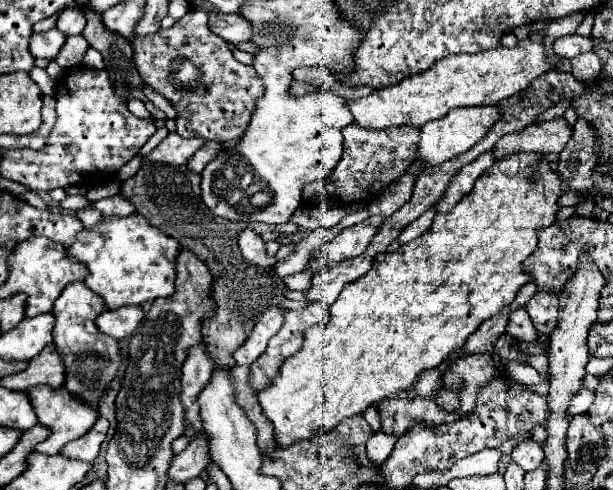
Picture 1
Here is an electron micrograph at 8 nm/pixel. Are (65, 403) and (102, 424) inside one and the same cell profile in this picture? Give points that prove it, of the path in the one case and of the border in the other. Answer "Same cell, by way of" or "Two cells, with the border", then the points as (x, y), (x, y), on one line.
Two cells, with the border (60, 454), (62, 447), (66, 443), (88, 433), (94, 426), (94, 423), (101, 417)

